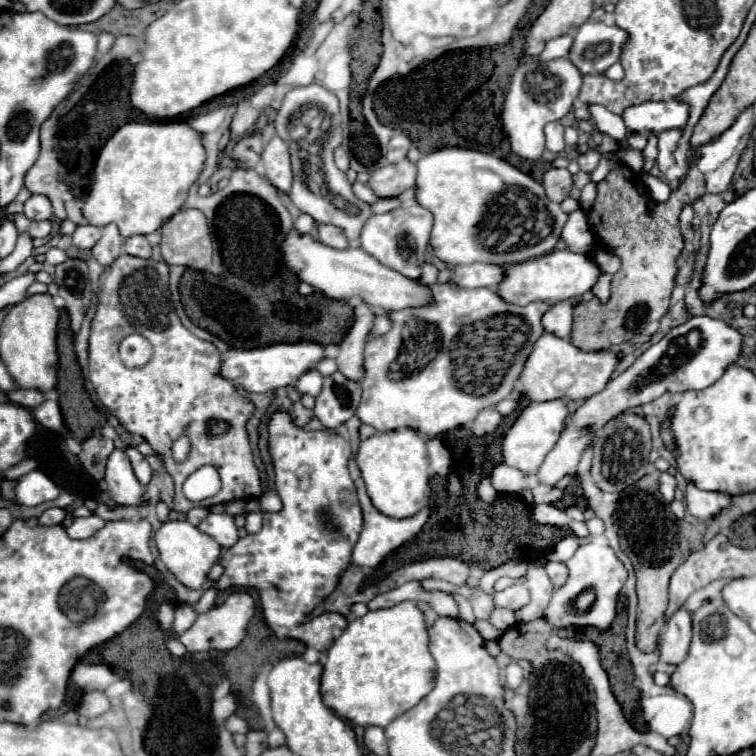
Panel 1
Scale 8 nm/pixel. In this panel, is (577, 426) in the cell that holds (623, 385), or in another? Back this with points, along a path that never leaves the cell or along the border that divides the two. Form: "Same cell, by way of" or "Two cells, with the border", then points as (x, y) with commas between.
Same cell, by way of (597, 400)

